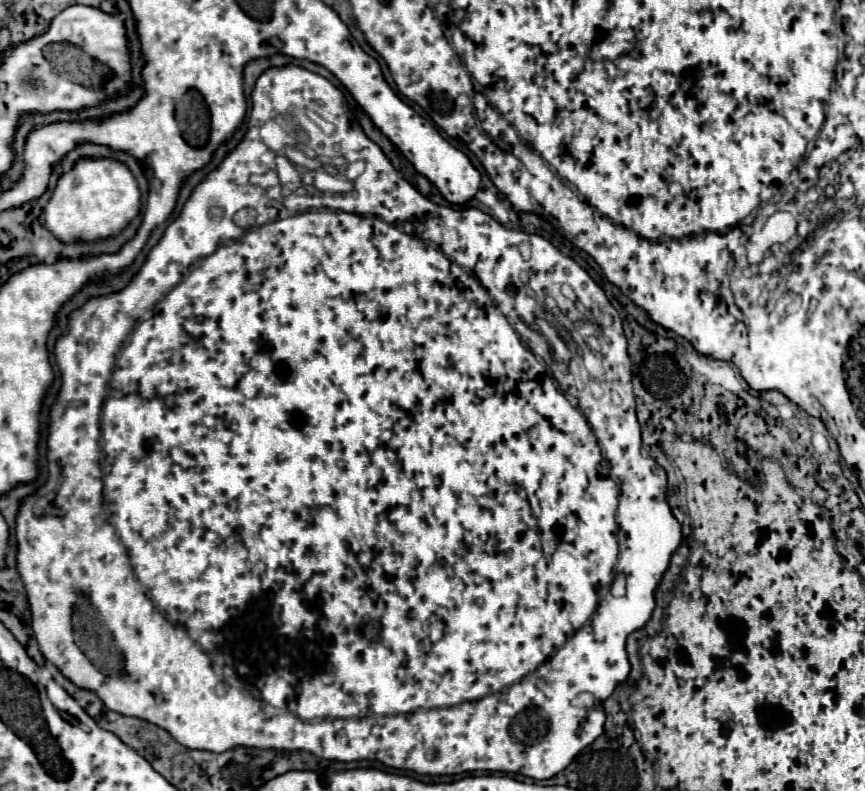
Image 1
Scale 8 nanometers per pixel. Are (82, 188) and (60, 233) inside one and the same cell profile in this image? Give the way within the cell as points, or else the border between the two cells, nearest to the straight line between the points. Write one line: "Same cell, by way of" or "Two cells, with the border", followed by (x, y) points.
Same cell, by way of (81, 210)

